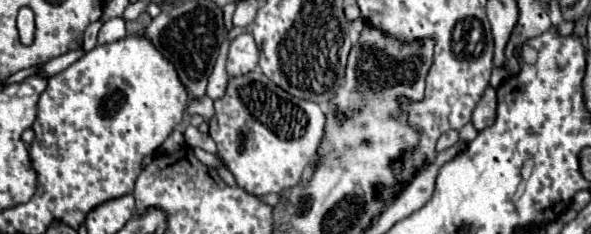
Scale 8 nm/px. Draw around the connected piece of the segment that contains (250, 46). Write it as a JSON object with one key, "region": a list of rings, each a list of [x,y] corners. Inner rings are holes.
{"region":[[[242,33],[230,43],[226,71],[230,77],[242,77],[258,65],[258,47],[252,33]]]}

